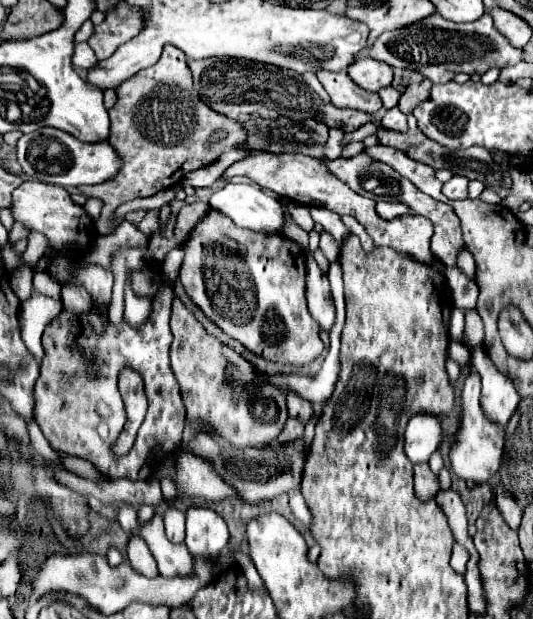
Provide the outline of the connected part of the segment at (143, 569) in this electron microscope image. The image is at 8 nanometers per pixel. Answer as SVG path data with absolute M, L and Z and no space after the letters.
M131 536L129 546L127 546L127 562L143 576L153 578L159 576L157 572L157 562L153 558L153 554L149 552L149 546L145 544L145 540L141 540L139 536Z

